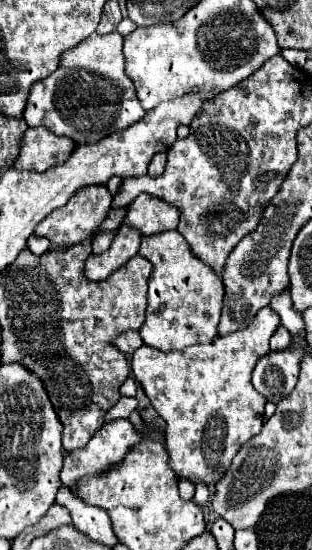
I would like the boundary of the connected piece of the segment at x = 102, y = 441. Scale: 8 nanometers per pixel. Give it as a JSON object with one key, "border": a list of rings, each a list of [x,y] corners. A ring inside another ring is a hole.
{"border":[[[112,420],[112,422],[104,424],[84,448],[78,448],[76,452],[70,452],[66,456],[64,468],[62,468],[62,474],[60,474],[62,484],[68,486],[68,488],[74,488],[74,484],[80,478],[92,476],[92,474],[98,474],[98,472],[106,472],[108,468],[118,464],[126,456],[126,452],[132,448],[132,444],[136,444],[138,440],[140,440],[140,436],[134,432],[130,420]]]}

